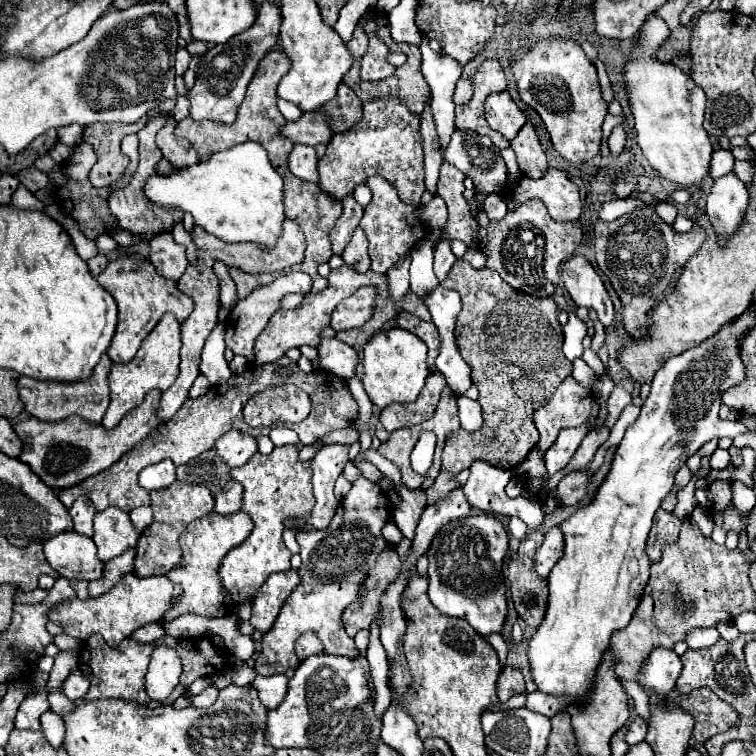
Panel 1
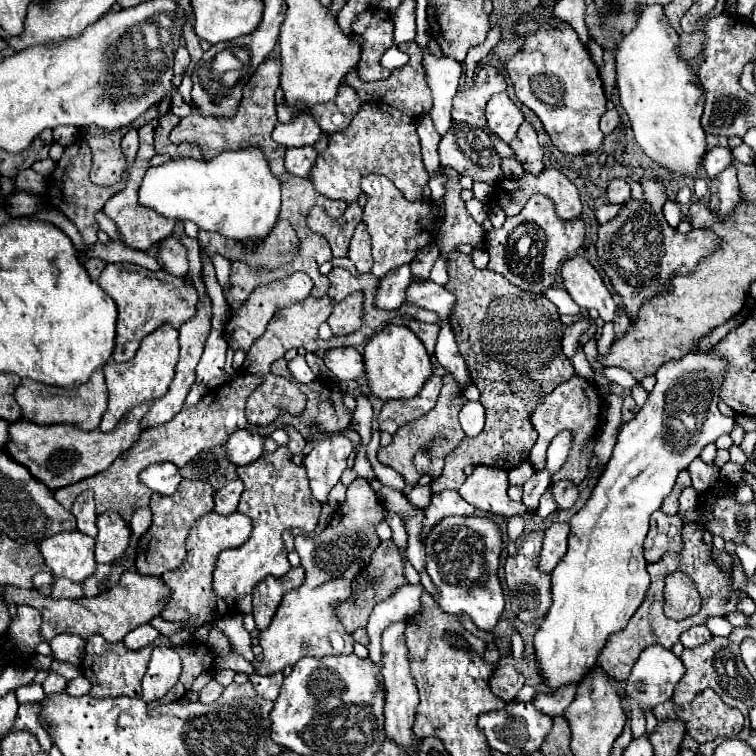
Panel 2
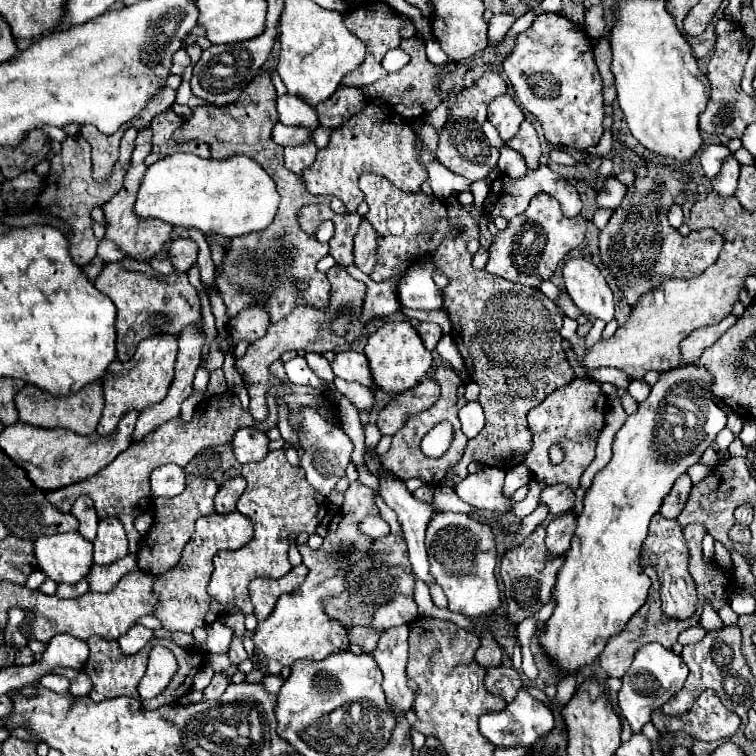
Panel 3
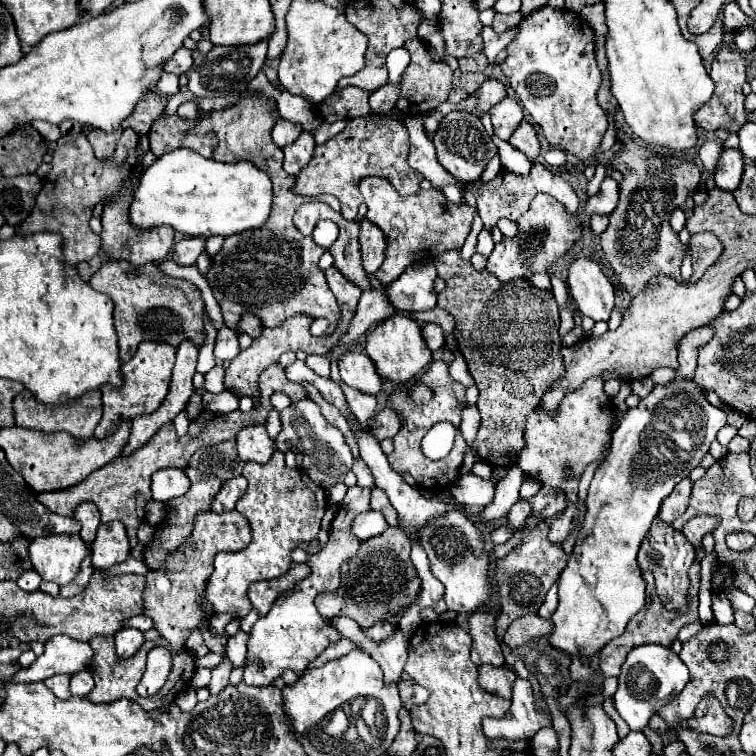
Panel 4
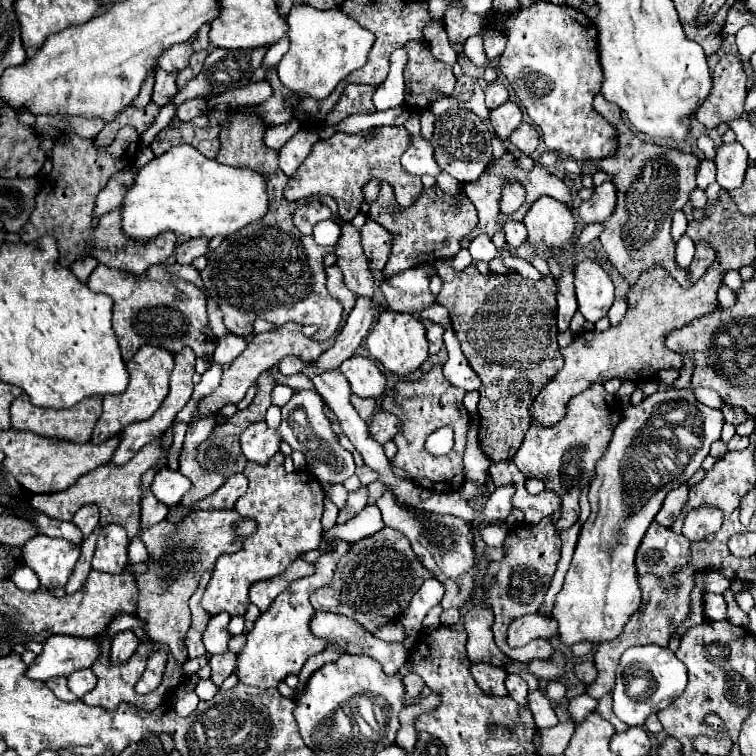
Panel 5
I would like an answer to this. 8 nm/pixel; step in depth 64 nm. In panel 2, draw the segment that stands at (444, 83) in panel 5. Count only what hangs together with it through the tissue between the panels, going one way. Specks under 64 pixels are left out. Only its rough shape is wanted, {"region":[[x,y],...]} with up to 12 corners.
{"region":[[402,42],[406,66],[382,82],[362,82],[357,66],[346,82],[368,102],[388,102],[420,118],[432,108],[422,48]]}

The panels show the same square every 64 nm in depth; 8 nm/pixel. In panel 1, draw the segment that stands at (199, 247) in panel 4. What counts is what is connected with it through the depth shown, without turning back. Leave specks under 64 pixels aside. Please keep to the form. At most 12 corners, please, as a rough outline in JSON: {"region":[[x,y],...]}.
{"region":[[170,232],[150,240],[158,274],[178,280],[188,268],[184,246]]}

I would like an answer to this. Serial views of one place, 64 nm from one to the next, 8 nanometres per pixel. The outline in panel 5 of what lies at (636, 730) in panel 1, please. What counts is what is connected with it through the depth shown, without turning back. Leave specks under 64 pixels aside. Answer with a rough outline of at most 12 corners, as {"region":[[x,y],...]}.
{"region":[[628,648],[616,668],[614,714],[642,726],[686,688],[670,648]]}

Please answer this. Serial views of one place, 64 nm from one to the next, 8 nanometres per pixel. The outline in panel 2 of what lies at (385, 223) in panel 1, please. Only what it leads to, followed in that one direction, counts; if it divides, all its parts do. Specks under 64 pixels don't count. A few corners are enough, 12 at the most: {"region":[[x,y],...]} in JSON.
{"region":[[364,176],[372,274],[410,264],[440,232],[432,202]]}

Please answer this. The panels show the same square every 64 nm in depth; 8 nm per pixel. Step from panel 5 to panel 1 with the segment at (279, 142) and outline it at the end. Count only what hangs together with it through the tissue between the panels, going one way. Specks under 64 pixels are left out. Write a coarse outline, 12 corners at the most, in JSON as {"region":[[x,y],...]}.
{"region":[[304,112],[286,122],[282,138],[292,144],[328,144],[334,136],[326,118]]}

